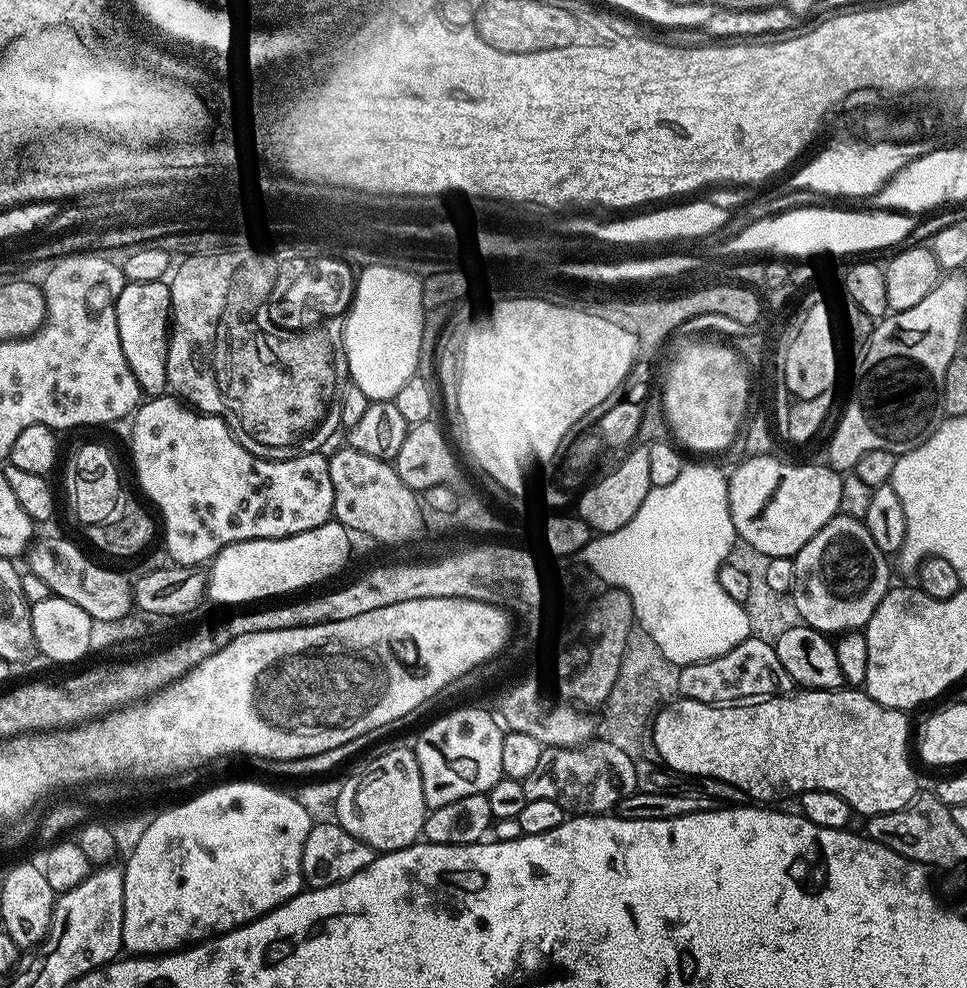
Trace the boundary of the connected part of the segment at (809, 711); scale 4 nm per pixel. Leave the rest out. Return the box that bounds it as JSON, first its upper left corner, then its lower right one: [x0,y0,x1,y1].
[650,686,918,818]

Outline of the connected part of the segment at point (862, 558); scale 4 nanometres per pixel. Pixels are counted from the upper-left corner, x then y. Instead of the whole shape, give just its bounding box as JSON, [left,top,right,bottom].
[794,514,889,634]

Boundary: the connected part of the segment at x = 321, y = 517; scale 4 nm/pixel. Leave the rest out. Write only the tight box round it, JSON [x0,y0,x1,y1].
[130,394,334,569]

